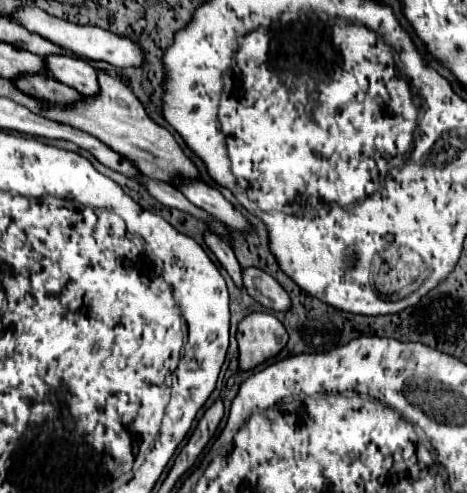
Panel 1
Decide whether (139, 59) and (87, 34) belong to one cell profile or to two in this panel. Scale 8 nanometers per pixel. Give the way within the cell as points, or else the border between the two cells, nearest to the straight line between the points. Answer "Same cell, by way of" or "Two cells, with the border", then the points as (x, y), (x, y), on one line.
Same cell, by way of (113, 45)

